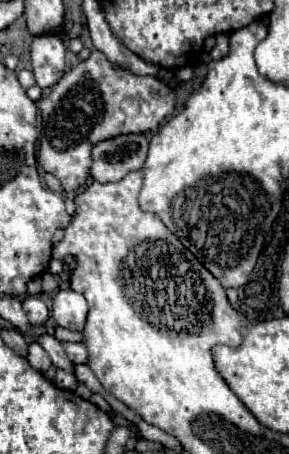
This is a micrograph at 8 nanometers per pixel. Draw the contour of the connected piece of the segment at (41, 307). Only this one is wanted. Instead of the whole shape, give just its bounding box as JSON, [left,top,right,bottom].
[23,296,49,326]

